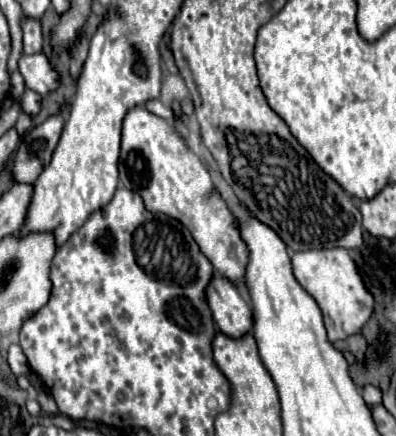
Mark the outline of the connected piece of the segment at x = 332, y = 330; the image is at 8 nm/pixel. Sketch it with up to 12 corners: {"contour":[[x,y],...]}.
{"contour":[[347,250],[295,252],[293,274],[323,312],[329,340],[373,312]]}

